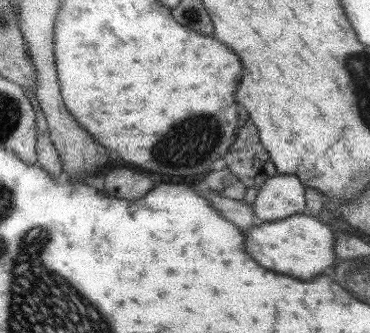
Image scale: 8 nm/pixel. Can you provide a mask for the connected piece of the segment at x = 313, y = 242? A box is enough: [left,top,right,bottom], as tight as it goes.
[244,213,336,280]

